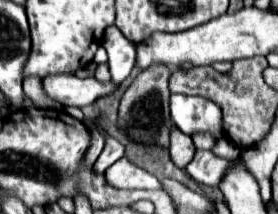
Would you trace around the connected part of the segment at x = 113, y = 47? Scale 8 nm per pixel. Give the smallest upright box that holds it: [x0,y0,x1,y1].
[103,26,135,82]

